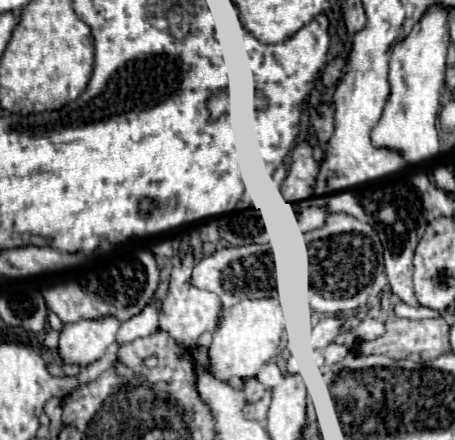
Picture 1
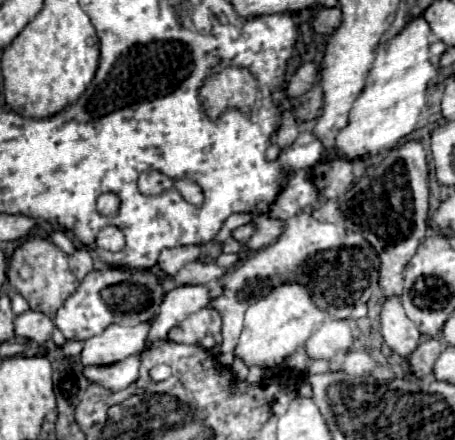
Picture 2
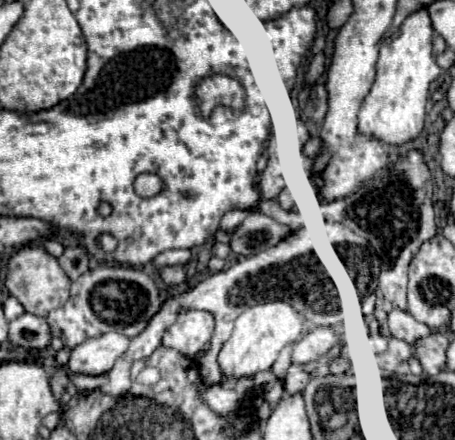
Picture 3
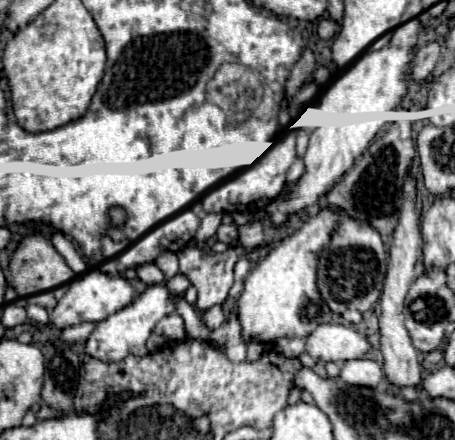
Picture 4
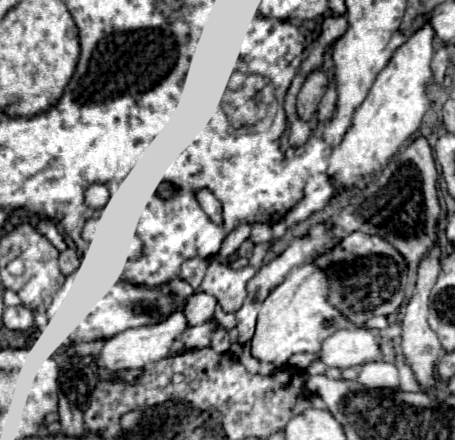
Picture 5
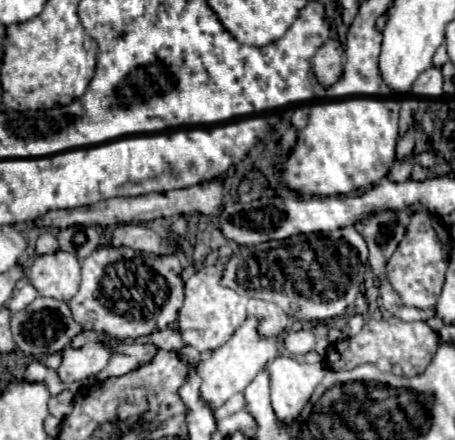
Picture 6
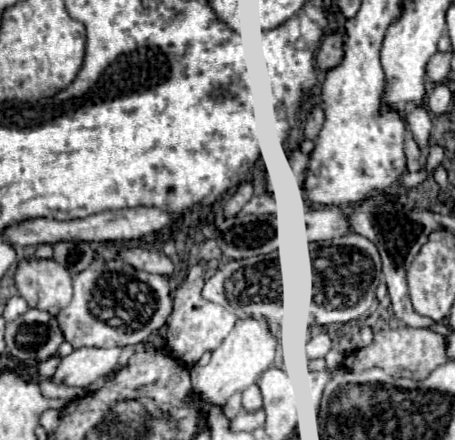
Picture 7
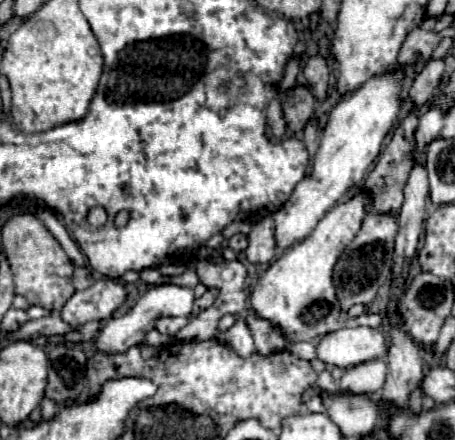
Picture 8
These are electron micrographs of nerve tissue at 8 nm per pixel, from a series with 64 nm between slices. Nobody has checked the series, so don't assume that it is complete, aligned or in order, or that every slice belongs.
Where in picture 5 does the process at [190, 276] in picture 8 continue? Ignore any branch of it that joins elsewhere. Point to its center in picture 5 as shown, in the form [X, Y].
[199, 307]

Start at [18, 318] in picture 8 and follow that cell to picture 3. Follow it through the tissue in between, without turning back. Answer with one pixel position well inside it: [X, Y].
[29, 331]

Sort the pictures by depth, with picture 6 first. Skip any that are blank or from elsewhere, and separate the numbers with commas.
6, 7, 1, 3, 2, 5, 4, 8

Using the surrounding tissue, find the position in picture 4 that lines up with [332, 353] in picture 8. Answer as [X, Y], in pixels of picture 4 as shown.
[327, 351]

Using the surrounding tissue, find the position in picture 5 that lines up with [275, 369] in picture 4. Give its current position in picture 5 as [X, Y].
[289, 378]

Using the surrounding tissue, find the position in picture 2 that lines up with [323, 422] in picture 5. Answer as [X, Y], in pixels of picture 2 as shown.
[313, 417]

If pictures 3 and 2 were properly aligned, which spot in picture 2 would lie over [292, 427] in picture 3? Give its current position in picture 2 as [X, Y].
[302, 423]

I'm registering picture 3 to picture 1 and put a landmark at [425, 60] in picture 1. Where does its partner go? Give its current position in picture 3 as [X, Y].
[412, 49]

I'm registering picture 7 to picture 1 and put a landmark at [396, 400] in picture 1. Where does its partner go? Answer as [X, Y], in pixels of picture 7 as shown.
[394, 416]

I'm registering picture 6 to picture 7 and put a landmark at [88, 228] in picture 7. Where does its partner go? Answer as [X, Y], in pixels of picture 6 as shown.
[97, 214]

